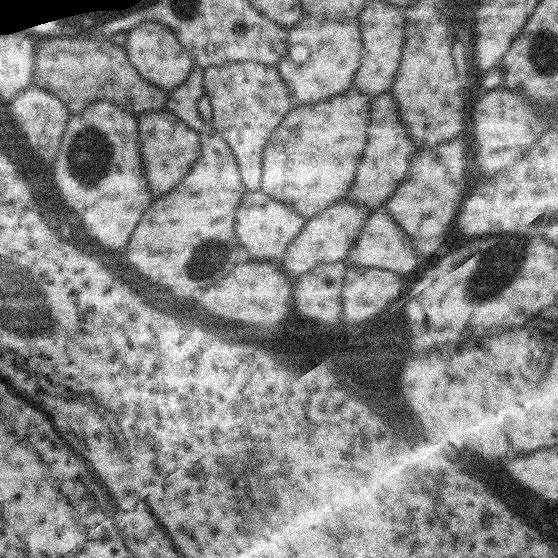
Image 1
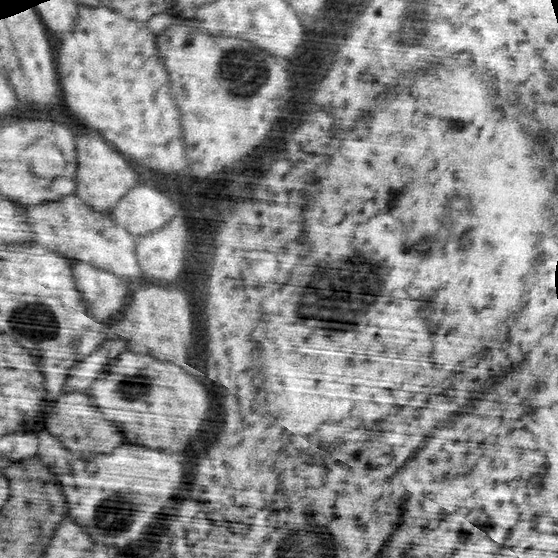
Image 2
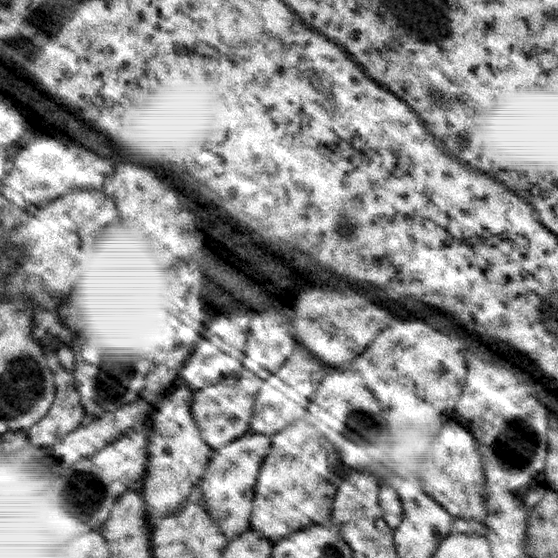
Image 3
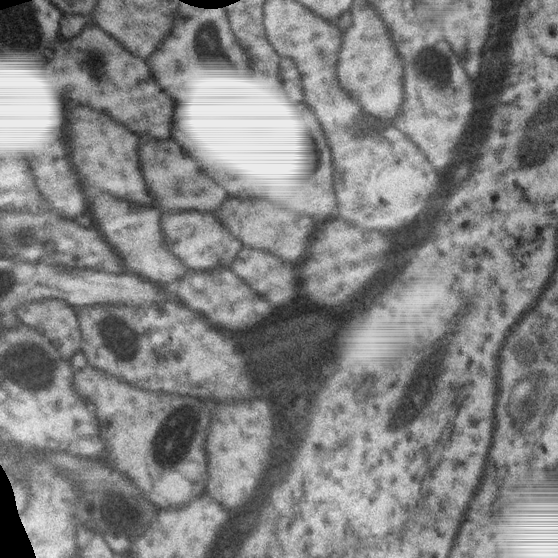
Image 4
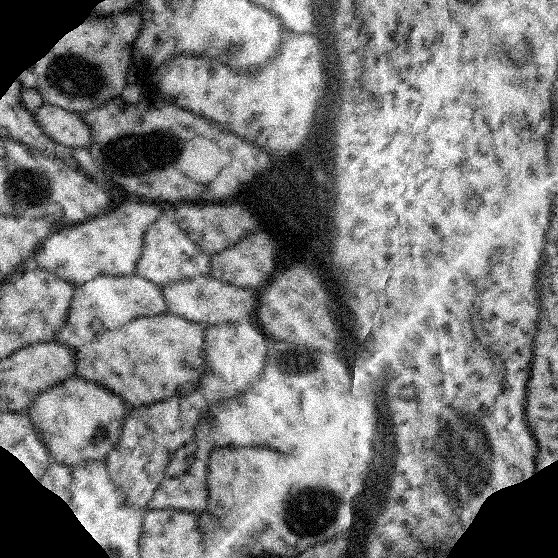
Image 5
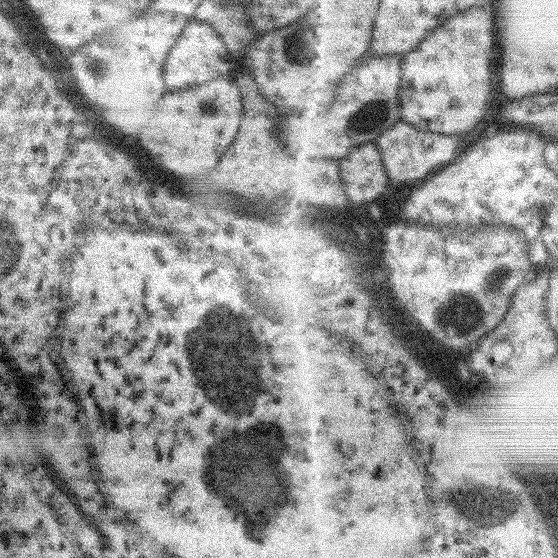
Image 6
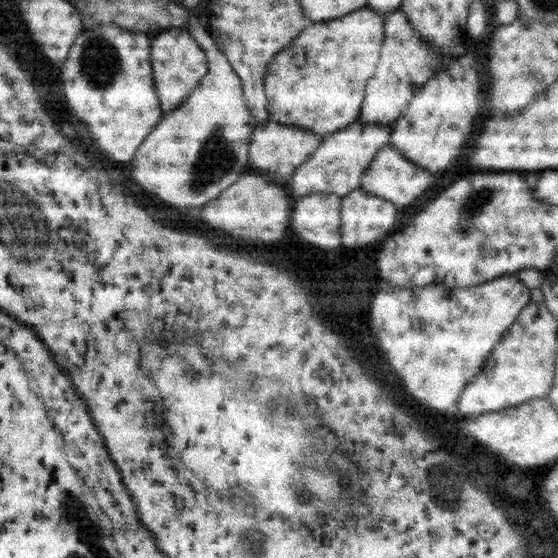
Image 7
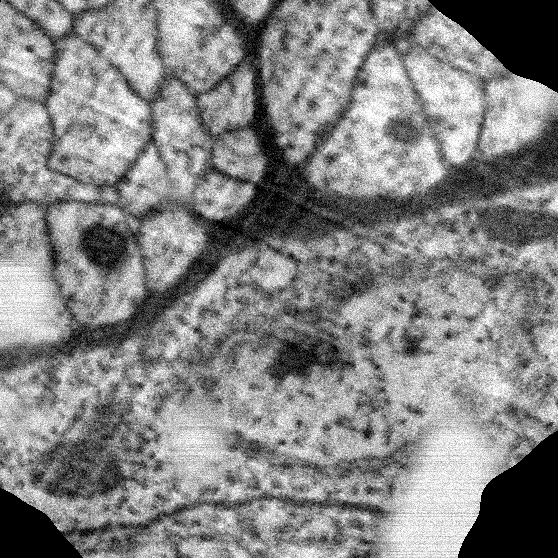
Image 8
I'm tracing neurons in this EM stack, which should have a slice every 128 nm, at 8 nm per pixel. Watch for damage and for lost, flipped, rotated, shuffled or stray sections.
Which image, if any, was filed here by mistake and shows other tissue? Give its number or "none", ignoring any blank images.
none

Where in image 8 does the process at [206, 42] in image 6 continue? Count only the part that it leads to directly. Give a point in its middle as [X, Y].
[20, 235]

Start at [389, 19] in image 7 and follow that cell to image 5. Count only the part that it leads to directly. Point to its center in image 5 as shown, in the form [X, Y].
[107, 301]

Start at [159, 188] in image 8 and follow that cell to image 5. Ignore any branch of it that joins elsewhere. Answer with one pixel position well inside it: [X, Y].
[236, 353]

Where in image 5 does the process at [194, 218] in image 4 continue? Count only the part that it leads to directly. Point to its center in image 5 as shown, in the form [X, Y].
[170, 255]

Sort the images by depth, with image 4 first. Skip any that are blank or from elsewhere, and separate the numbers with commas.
4, 3, 5, 1, 7, 8, 2, 6

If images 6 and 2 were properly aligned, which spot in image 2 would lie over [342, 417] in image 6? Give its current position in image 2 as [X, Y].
[372, 153]

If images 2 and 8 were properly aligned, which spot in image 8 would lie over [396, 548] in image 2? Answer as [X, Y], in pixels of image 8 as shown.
[155, 537]

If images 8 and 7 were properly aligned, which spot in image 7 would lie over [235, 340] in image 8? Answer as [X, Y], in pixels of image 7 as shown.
[207, 303]

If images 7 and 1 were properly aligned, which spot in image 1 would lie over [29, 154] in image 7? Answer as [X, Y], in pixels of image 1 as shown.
[31, 244]

